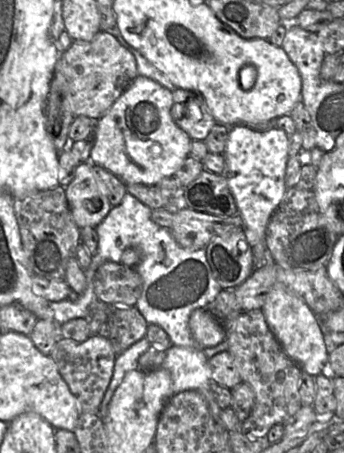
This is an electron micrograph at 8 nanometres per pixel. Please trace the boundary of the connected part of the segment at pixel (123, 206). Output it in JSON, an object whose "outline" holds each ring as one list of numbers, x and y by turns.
{"outline":[[127,192,121,203,109,211,103,221,95,227,98,235,98,248,88,269,83,270,86,288,77,301,68,298,49,302,54,320,59,325,74,318,88,319,95,309,98,298,94,291,94,276,104,262,121,262,122,253,127,248,136,249,140,261,135,269,142,279,142,291,135,305,149,324,161,327,175,346,193,348,203,352,208,360,216,354,228,351,227,339,211,348,201,347,192,337,189,319,196,309,207,308,222,291,213,277,206,258,205,249,189,250,181,247,171,231,157,225,151,218,152,209]]}

